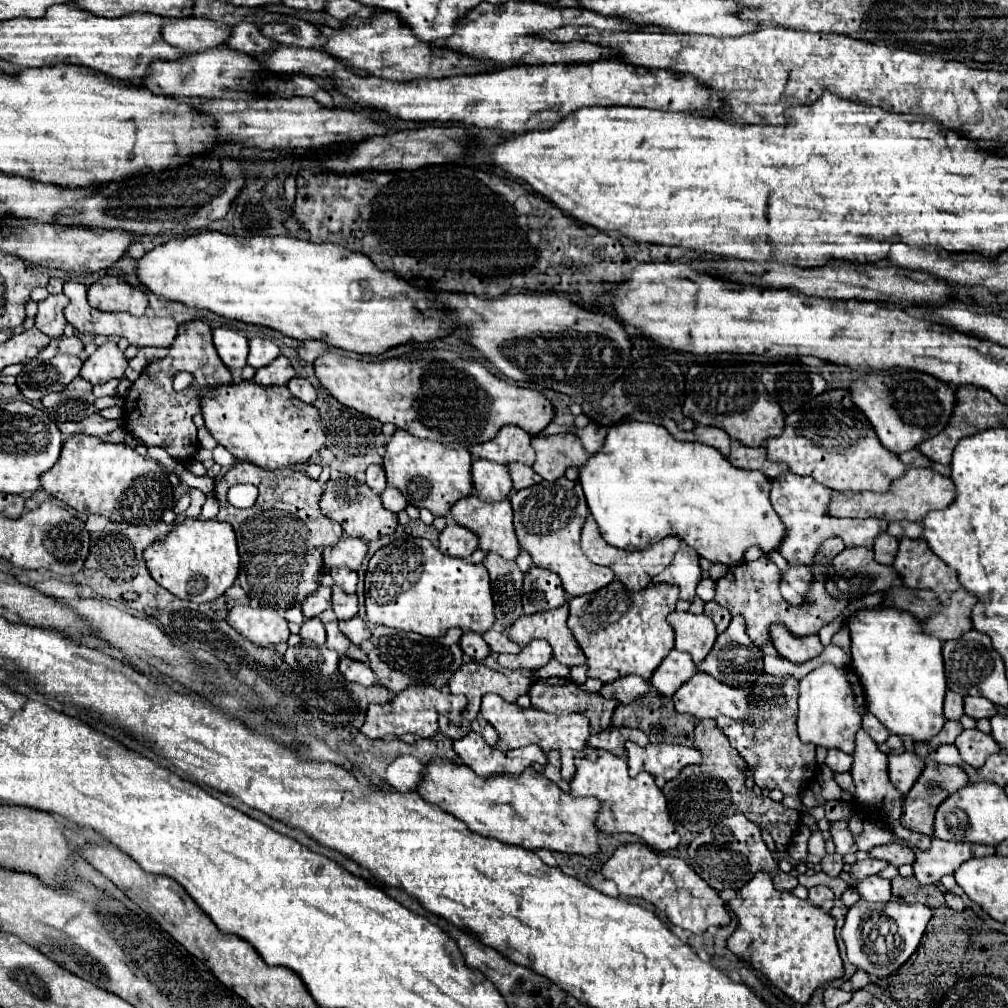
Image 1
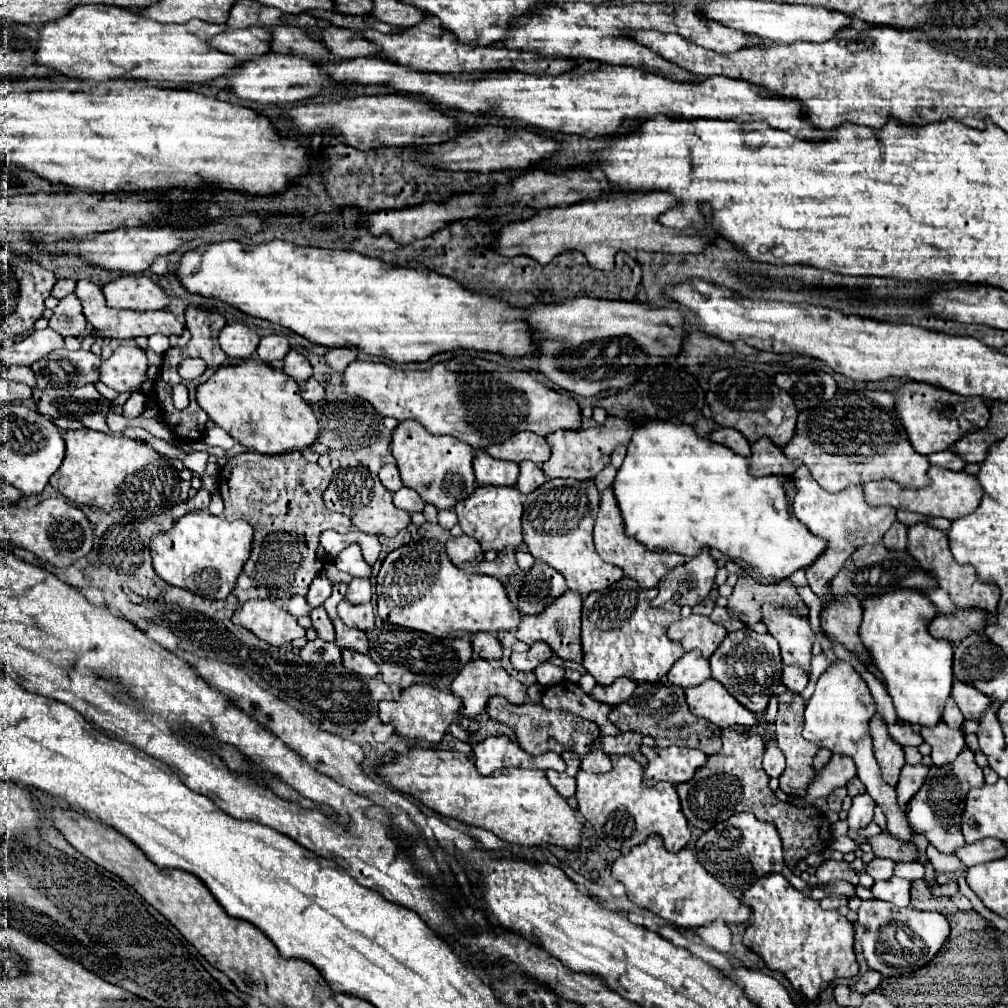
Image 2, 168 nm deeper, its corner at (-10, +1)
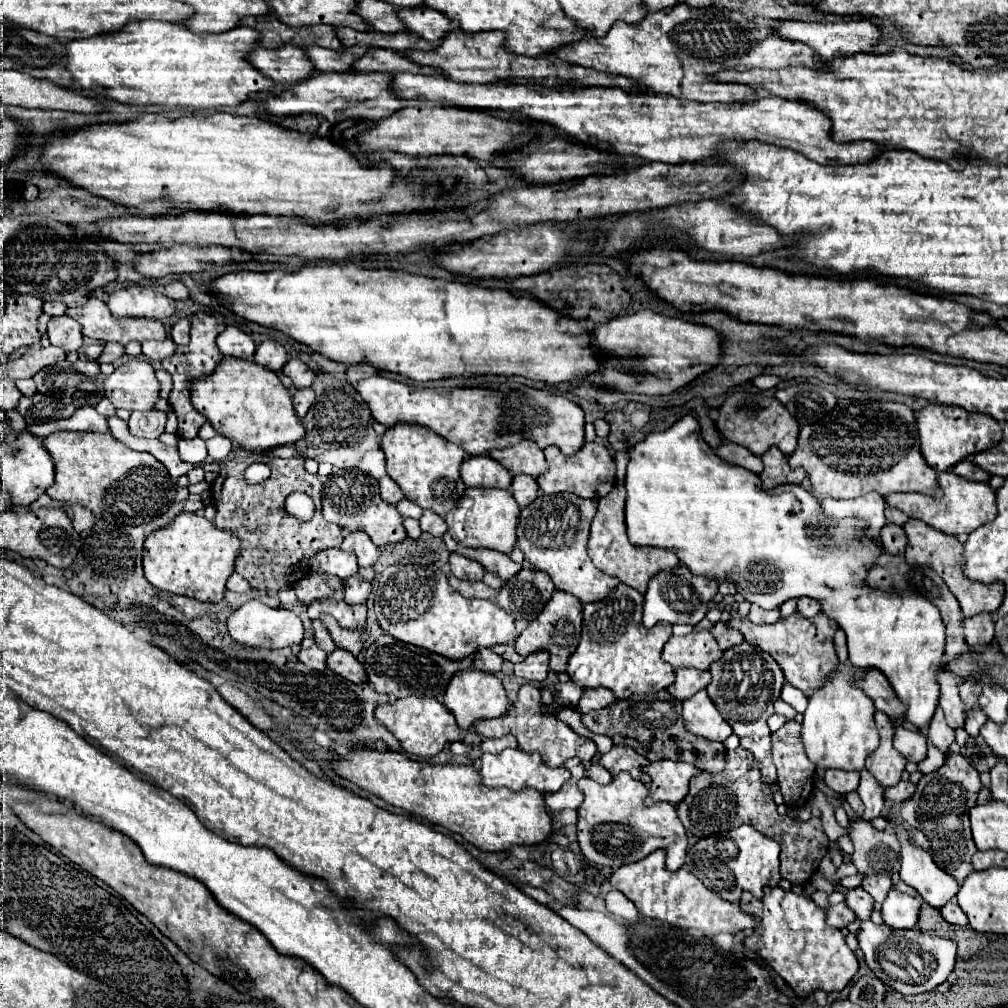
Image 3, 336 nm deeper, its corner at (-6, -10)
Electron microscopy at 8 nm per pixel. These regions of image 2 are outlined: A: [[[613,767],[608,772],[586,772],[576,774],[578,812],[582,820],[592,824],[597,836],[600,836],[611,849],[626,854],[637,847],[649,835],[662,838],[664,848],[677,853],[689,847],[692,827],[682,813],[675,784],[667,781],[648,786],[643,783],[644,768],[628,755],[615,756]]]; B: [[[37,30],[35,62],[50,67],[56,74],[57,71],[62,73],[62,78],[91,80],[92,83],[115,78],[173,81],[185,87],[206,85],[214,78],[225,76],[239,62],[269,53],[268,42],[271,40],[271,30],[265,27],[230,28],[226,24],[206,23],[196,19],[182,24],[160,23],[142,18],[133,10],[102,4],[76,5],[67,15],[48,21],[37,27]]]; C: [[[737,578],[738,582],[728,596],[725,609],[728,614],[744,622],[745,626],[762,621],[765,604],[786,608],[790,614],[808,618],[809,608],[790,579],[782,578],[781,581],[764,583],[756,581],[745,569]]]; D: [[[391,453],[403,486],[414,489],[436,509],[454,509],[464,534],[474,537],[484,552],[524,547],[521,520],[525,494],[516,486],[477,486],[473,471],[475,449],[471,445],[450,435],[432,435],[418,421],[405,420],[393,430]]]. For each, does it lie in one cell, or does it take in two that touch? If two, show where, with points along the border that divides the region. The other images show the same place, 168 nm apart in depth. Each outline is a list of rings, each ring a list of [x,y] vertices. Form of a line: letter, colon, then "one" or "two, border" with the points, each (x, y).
A: one
B: two, border (227, 27), (214, 34), (208, 40), (208, 43), (214, 48), (229, 53), (238, 62)
C: one
D: two, border (476, 485), (475, 489), (465, 499), (460, 500), (454, 508)

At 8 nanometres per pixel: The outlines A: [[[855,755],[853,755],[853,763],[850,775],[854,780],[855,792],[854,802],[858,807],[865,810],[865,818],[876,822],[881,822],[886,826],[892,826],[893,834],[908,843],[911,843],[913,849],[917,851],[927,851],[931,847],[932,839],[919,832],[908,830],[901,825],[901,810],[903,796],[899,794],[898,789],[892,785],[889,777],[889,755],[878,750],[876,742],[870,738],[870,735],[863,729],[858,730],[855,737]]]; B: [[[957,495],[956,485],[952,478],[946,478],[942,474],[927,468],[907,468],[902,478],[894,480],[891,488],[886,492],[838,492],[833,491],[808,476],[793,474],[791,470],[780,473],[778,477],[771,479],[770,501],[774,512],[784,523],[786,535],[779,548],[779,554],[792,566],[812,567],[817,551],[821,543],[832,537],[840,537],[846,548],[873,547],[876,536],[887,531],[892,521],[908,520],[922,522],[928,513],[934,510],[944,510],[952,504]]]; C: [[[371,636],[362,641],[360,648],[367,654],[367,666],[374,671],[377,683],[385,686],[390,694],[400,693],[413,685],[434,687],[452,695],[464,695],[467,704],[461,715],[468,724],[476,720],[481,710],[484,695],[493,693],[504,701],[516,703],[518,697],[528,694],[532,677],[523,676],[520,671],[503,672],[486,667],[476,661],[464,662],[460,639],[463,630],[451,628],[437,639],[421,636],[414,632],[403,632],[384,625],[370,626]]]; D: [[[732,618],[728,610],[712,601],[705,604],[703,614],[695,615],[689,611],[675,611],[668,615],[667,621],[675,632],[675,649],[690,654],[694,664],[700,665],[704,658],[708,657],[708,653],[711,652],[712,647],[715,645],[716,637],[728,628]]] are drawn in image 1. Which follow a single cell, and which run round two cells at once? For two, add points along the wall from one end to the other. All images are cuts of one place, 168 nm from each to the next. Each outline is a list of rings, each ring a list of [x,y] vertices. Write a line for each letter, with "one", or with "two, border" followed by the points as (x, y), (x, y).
A: one
B: two, border (833, 491), (827, 507), (832, 516), (878, 517), (889, 522)
C: two, border (464, 662), (449, 678), (446, 684), (448, 691)
D: two, border (703, 612), (711, 619), (718, 634)

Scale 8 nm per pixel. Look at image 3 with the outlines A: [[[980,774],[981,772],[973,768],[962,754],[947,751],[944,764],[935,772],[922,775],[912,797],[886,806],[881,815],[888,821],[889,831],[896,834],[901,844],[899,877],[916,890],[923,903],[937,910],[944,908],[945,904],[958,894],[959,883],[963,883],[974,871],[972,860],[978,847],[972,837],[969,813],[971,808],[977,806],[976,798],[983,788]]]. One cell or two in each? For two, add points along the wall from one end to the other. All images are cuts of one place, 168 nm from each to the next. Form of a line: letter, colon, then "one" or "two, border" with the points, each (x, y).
A: two, border (888, 822), (901, 826), (914, 845), (923, 849), (941, 869), (959, 882)

